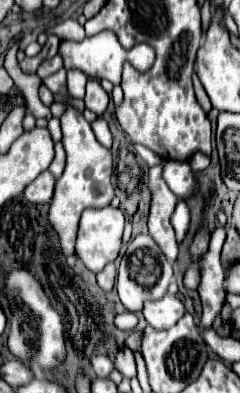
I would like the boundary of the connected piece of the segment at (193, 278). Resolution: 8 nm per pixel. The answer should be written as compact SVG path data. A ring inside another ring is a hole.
M192 265L192 267L188 267L186 273L184 273L184 287L186 287L186 289L196 289L198 283L200 283L200 271L198 271L196 265Z

